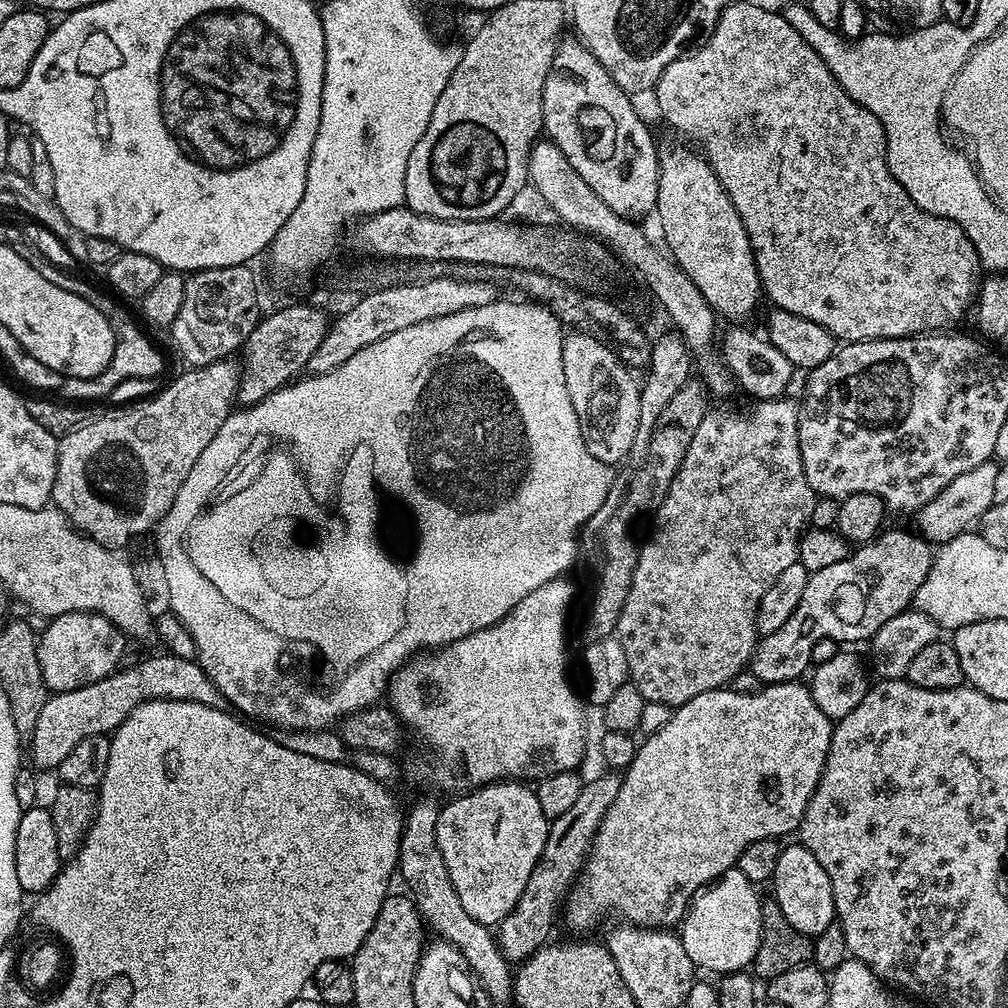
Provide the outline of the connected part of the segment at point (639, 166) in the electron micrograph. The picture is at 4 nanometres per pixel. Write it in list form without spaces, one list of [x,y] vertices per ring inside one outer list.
[[[565,35],[556,45],[550,74],[546,74],[546,86],[542,90],[543,131],[546,133],[547,139],[553,140],[558,146],[558,150],[562,150],[562,154],[566,154],[570,166],[574,166],[574,170],[578,170],[578,174],[582,174],[582,182],[586,182],[586,186],[590,186],[590,190],[594,190],[594,194],[598,194],[598,198],[602,198],[602,202],[606,202],[606,206],[610,206],[610,210],[614,210],[614,214],[629,218],[641,218],[640,216],[646,215],[647,212],[649,215],[655,209],[656,199],[658,198],[658,178],[660,177],[658,143],[656,144],[655,138],[652,137],[651,130],[640,121],[640,116],[636,113],[635,106],[632,105],[633,97],[622,91],[618,82],[614,82],[614,78],[610,78],[610,74],[606,74],[606,66],[602,66],[602,62],[598,62],[598,58],[594,58],[594,54],[590,54],[590,50],[581,40],[575,35],[568,35]]]

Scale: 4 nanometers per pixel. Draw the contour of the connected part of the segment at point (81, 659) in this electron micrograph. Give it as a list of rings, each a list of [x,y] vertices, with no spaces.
[[[67,612],[61,616],[53,616],[38,636],[36,650],[38,652],[38,666],[42,668],[42,678],[46,682],[49,693],[55,694],[66,690],[78,690],[82,686],[90,686],[94,682],[104,680],[111,672],[121,667],[120,659],[124,656],[126,637],[119,628],[102,614],[97,612]]]

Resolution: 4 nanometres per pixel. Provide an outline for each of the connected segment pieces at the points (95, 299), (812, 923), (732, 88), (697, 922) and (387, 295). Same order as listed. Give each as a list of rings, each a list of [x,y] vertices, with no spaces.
[[[95,286],[92,290],[92,301],[100,313],[108,315],[109,320],[116,332],[114,357],[108,367],[94,379],[74,379],[67,377],[61,381],[58,394],[61,399],[68,402],[86,402],[88,398],[100,398],[113,392],[118,382],[122,380],[146,380],[160,375],[164,370],[164,358],[161,352],[150,342],[149,338],[132,322],[129,314],[116,308],[115,304],[104,292]]]
[[[793,842],[789,848],[781,847],[770,887],[771,895],[778,902],[782,914],[786,914],[786,922],[790,922],[794,930],[815,938],[836,920],[836,903],[834,890],[830,886],[830,874],[822,870],[818,858],[814,858],[814,854],[810,854],[810,850],[806,850],[803,844]]]
[[[730,2],[724,8],[724,13],[718,18],[716,29],[708,33],[703,43],[695,50],[685,51],[674,62],[670,62],[670,66],[666,66],[666,70],[662,70],[662,74],[658,78],[658,82],[654,89],[654,97],[655,96],[656,104],[660,107],[660,112],[664,115],[665,122],[668,123],[670,127],[677,128],[680,132],[685,132],[685,134],[689,136],[687,139],[691,141],[693,145],[700,144],[696,146],[698,146],[699,151],[706,157],[708,165],[715,170],[716,177],[722,182],[722,186],[726,190],[730,202],[734,202],[734,210],[738,210],[738,214],[742,218],[742,226],[746,226],[746,234],[750,238],[750,246],[752,247],[752,253],[756,259],[756,269],[760,275],[763,295],[767,297],[767,299],[769,296],[769,298],[773,300],[771,303],[775,305],[775,307],[781,308],[782,310],[790,310],[794,314],[798,314],[810,322],[818,322],[831,336],[835,336],[837,341],[840,342],[851,342],[853,340],[889,340],[890,338],[902,338],[903,336],[922,336],[925,332],[952,330],[959,325],[956,323],[963,318],[964,308],[971,309],[973,307],[974,284],[972,288],[972,276],[976,276],[979,272],[982,272],[982,265],[980,263],[980,256],[977,252],[972,250],[970,238],[966,238],[963,230],[957,228],[954,222],[933,218],[928,212],[919,211],[916,205],[909,201],[906,190],[900,187],[900,183],[898,183],[897,180],[892,179],[892,175],[888,169],[886,153],[884,151],[884,131],[882,130],[882,126],[876,122],[873,116],[869,116],[868,111],[860,107],[858,102],[854,102],[846,95],[842,90],[842,86],[837,84],[834,74],[830,74],[826,62],[822,62],[818,58],[818,54],[813,52],[810,45],[804,42],[802,34],[798,34],[798,30],[794,30],[794,26],[790,26],[790,22],[786,22],[786,18],[779,11],[764,12],[764,8],[760,4],[736,4],[736,2]]]
[[[732,868],[705,888],[699,888],[688,904],[688,910],[678,928],[682,946],[690,954],[697,969],[715,974],[745,971],[755,961],[762,930],[762,896],[748,881],[742,870]]]
[[[455,275],[436,276],[433,280],[392,285],[389,289],[376,293],[361,295],[356,305],[349,312],[333,319],[328,325],[326,338],[314,354],[310,354],[307,371],[313,376],[321,376],[346,362],[346,358],[354,358],[358,350],[371,344],[379,344],[382,338],[390,334],[398,334],[398,330],[406,330],[406,326],[414,326],[418,322],[433,320],[438,316],[492,304],[498,299],[497,285],[490,281],[470,281],[457,278]]]

